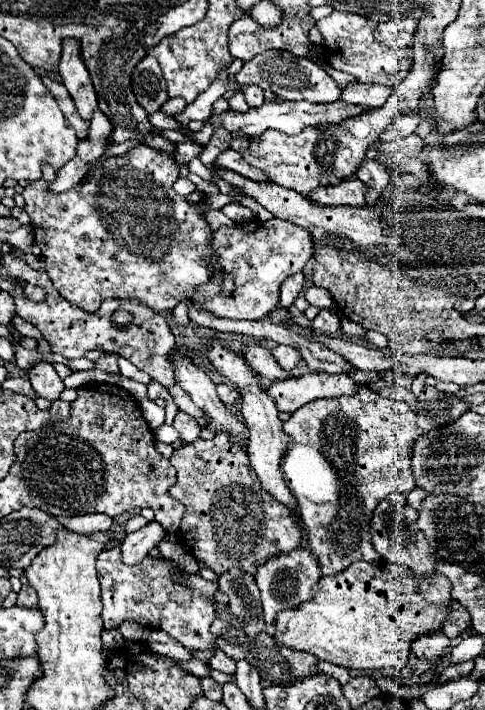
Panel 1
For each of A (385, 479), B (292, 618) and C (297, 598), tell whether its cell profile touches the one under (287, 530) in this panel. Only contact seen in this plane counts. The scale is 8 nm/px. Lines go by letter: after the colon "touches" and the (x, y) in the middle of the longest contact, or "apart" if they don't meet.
A: touches (302, 527)
B: apart
C: touches (275, 557)

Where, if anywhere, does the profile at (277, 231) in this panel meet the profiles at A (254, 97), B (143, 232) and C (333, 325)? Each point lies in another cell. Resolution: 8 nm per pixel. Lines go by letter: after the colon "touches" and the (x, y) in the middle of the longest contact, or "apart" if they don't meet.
A: apart
B: touches (215, 273)
C: apart

